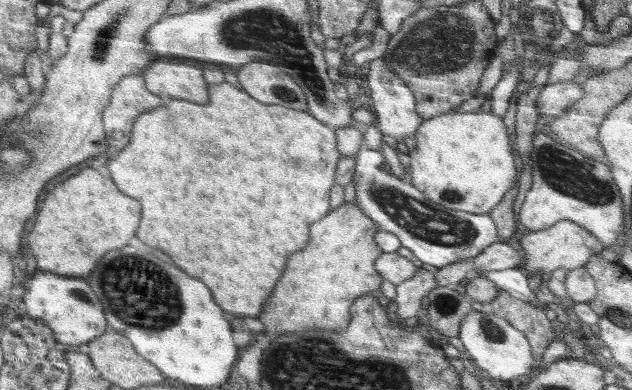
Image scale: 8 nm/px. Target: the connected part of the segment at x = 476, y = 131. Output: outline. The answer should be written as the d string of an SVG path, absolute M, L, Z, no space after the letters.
M491 111L474 113L444 113L422 124L413 136L416 148L407 151L410 156L411 184L420 189L432 202L444 208L470 214L489 213L501 200L516 180L516 164L508 138L507 125Z

